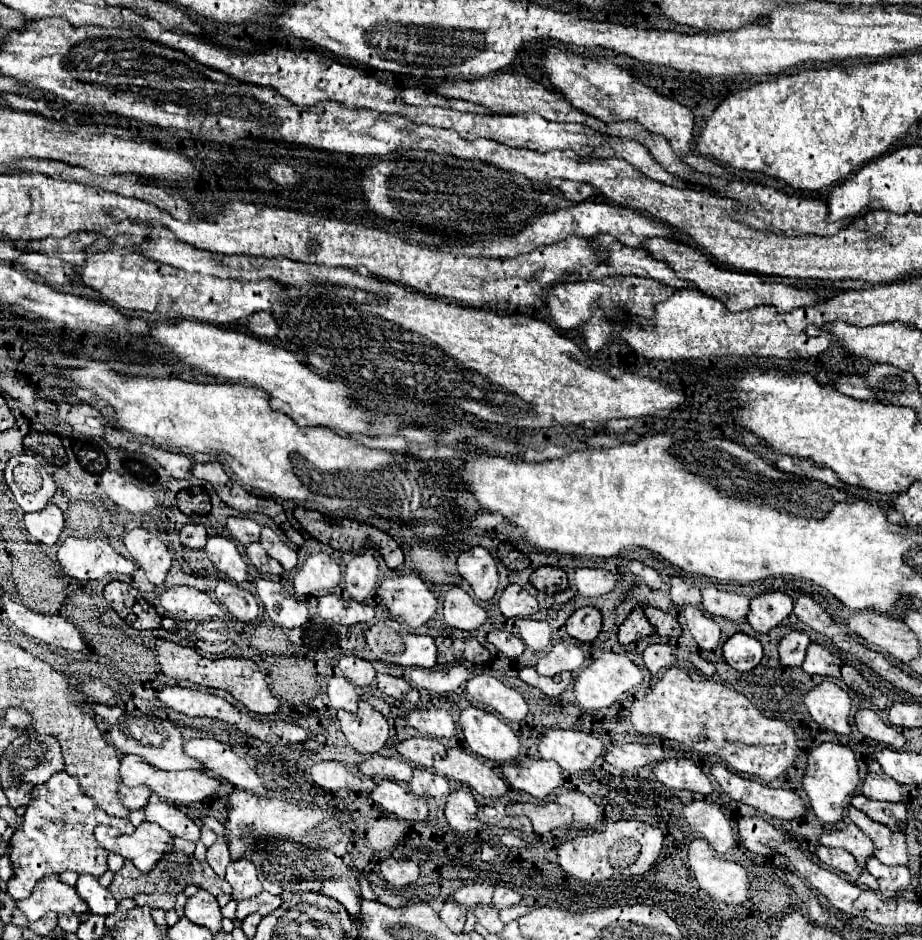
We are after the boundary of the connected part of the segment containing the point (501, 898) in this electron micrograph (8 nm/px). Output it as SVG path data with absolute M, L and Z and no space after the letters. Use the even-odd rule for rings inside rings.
M499 886L499 888L494 891L492 902L495 902L499 908L505 908L519 904L521 898L523 898L523 896L517 894L515 890L511 890L511 888L501 888L501 886Z

